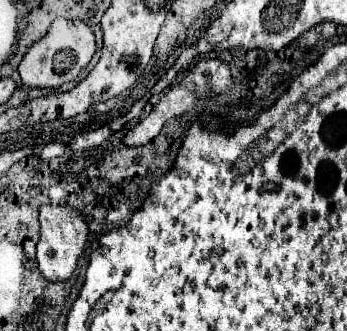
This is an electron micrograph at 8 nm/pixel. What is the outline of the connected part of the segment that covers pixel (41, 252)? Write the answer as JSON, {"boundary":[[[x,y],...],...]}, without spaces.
{"boundary":[[[45,205],[39,209],[39,227],[41,227],[41,237],[37,243],[37,263],[43,279],[51,283],[63,283],[71,279],[79,255],[83,255],[87,243],[87,225],[81,219],[81,213],[71,207]]]}

